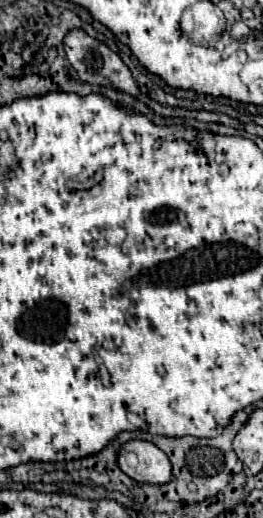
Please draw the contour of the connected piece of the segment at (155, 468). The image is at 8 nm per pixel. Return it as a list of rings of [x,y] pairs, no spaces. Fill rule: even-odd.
[[[133,439],[121,445],[117,453],[117,465],[123,473],[139,483],[163,485],[171,479],[171,463],[167,455],[157,445],[143,439]],[[127,453],[135,453],[137,465],[127,463]]]

